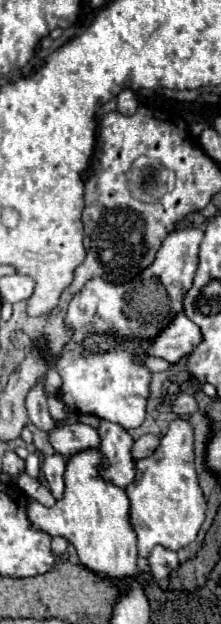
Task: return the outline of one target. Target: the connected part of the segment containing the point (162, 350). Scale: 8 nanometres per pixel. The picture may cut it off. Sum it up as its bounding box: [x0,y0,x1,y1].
[142,312,202,362]

